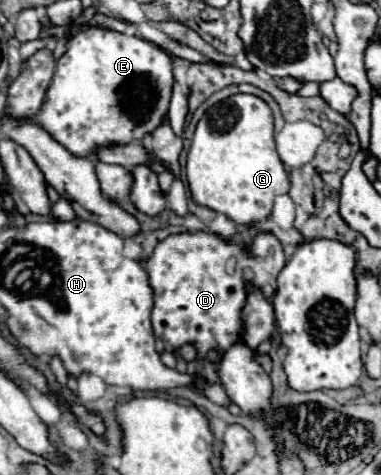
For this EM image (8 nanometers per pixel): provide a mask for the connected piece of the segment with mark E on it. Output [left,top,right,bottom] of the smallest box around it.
[39,25,173,157]

